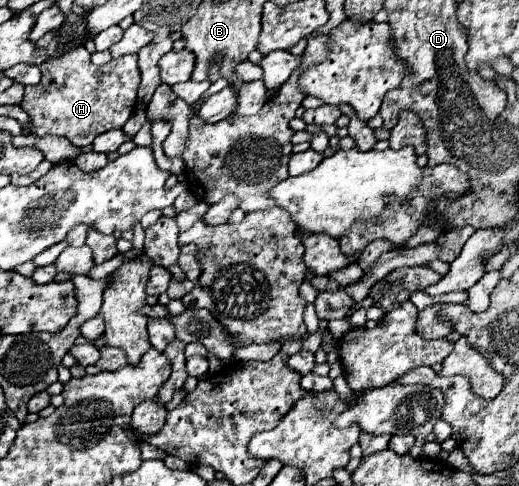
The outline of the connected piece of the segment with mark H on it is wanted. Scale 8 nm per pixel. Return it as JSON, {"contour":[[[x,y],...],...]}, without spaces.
{"contour":[[[76,48],[74,52],[68,52],[64,56],[52,58],[46,64],[42,64],[42,80],[36,86],[26,86],[24,98],[20,102],[20,108],[28,112],[30,116],[30,132],[36,136],[66,136],[76,146],[88,146],[92,140],[108,130],[122,128],[126,120],[132,116],[138,100],[138,86],[140,86],[140,68],[138,68],[138,56],[122,56],[112,58],[106,66],[94,66],[90,62],[90,54],[86,48]]]}

